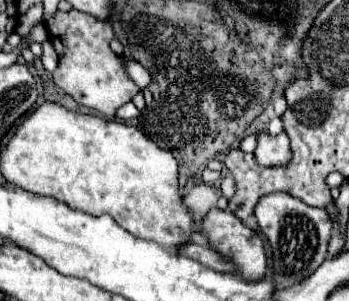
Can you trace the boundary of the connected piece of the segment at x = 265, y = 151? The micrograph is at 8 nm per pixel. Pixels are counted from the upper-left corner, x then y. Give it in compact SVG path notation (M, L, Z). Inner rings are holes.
M267 131L257 133L257 149L255 149L255 157L261 165L285 165L291 159L291 151L289 151L289 141L287 135L269 135Z

